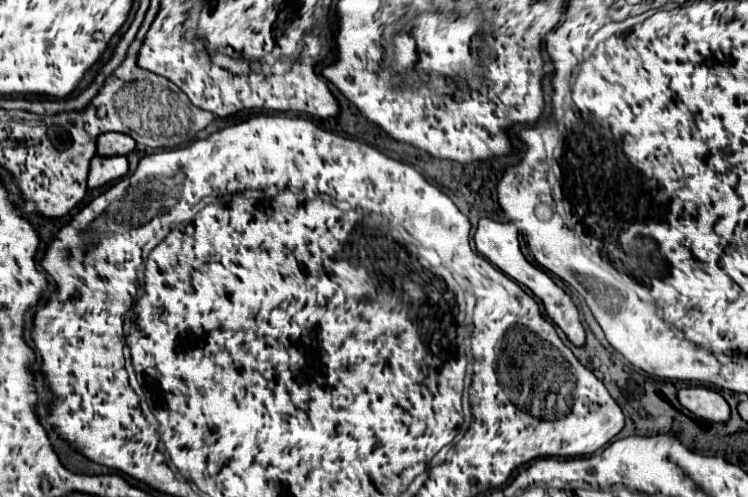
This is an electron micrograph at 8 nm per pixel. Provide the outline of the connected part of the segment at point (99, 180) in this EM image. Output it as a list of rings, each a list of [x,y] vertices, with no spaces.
[[[94,156],[90,162],[88,188],[100,188],[108,182],[120,180],[128,174],[126,156]]]

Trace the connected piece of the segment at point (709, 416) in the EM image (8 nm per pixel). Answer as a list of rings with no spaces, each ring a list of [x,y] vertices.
[[[692,386],[682,388],[678,392],[678,400],[684,408],[688,408],[694,416],[710,422],[726,422],[730,418],[728,402],[712,388]]]

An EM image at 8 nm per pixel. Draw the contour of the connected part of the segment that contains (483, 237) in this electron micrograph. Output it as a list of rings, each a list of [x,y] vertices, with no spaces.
[[[480,218],[478,230],[474,234],[474,242],[476,242],[476,250],[488,262],[492,262],[496,268],[500,268],[506,276],[510,276],[518,284],[528,286],[534,292],[534,296],[538,296],[542,300],[548,318],[568,336],[568,340],[576,348],[582,348],[586,344],[586,332],[584,332],[584,326],[580,322],[580,314],[578,314],[578,308],[576,308],[574,300],[556,282],[552,282],[552,278],[542,268],[534,266],[532,262],[528,262],[524,258],[524,254],[520,250],[520,242],[518,242],[518,230],[516,230],[514,224],[502,224],[502,222],[496,222],[492,218]]]

